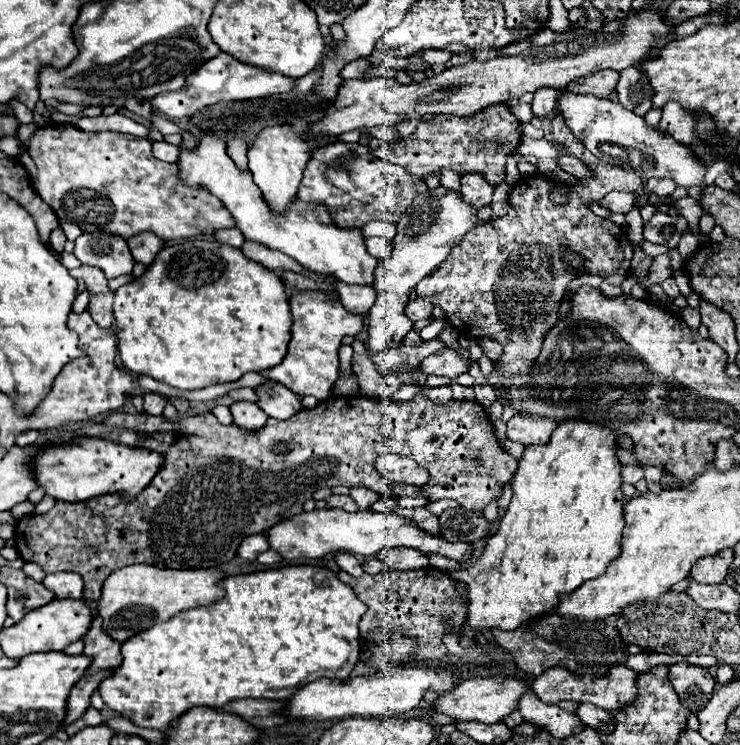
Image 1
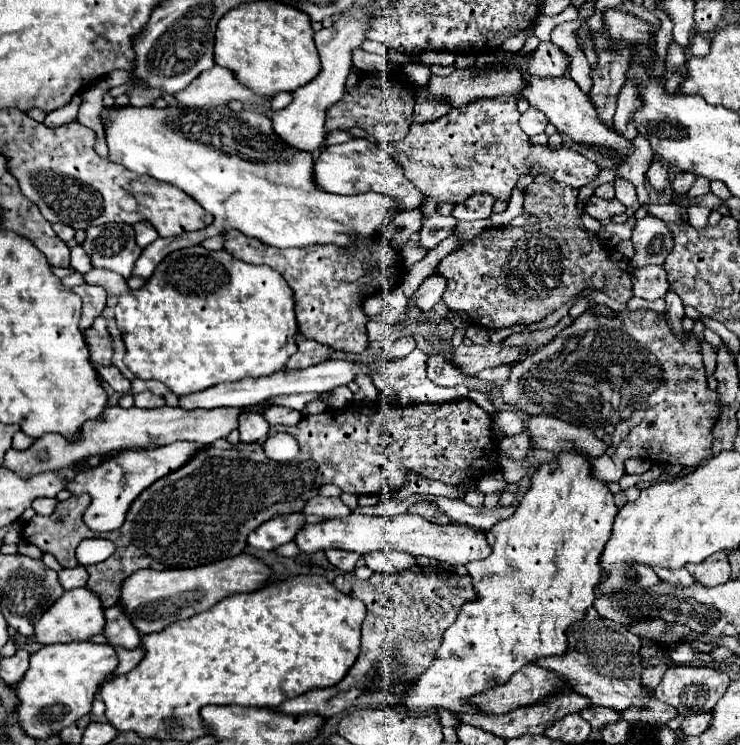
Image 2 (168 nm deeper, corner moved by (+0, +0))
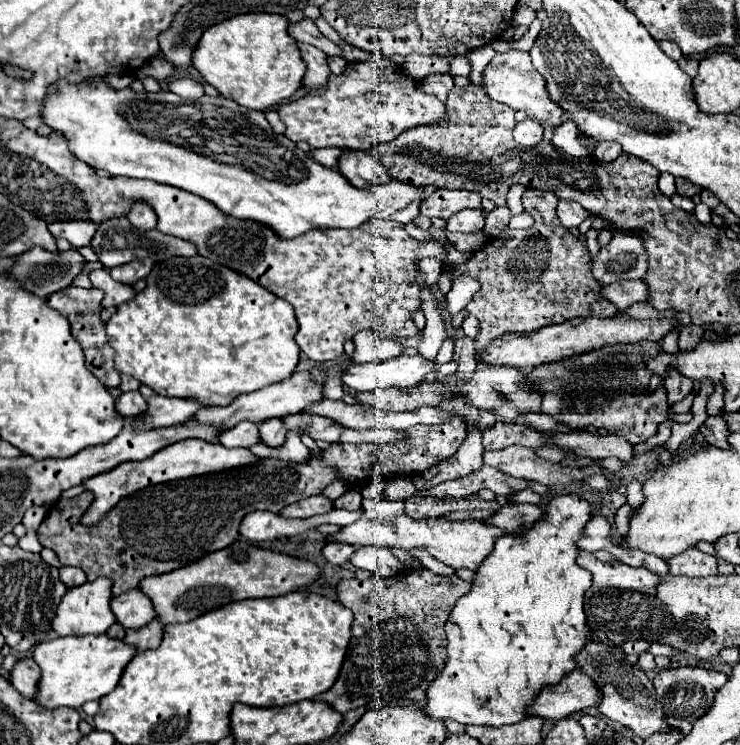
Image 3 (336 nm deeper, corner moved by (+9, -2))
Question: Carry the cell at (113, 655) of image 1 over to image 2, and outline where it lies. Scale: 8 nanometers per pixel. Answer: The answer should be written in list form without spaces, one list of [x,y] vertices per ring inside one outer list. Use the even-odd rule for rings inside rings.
[[[113,605],[111,609],[105,609],[105,629],[103,635],[111,647],[125,647],[125,649],[135,649],[139,645],[139,631],[131,625],[127,615],[119,605]]]

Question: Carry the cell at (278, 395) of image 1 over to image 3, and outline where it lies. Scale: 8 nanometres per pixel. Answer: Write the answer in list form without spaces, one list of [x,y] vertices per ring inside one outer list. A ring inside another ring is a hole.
[[[266,419],[260,423],[260,439],[268,447],[280,447],[286,439],[286,429],[280,419]]]

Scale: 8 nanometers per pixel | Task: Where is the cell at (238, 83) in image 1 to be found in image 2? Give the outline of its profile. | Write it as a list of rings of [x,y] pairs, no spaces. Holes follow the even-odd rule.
[[[219,65],[195,77],[195,81],[187,85],[187,89],[175,93],[177,105],[185,109],[227,105],[233,99],[241,101],[247,107],[259,107],[271,101],[271,97],[259,97],[257,93],[251,93],[251,89],[247,89],[245,85],[241,85],[241,81],[237,81],[235,73]]]

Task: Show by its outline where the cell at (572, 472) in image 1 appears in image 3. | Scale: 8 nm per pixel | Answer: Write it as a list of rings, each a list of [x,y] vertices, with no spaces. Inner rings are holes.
[[[560,495],[546,505],[544,517],[530,531],[496,539],[494,551],[476,571],[470,593],[456,603],[446,621],[448,661],[426,691],[428,703],[424,711],[430,719],[454,719],[462,725],[486,727],[518,723],[530,717],[526,709],[546,685],[556,685],[564,675],[578,669],[576,655],[586,647],[592,633],[584,615],[584,593],[592,585],[592,575],[576,563],[576,541],[590,513],[588,501],[576,495]]]

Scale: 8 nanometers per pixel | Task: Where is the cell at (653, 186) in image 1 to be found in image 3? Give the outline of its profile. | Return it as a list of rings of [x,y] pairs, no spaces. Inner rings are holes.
[[[680,177],[676,179],[676,189],[678,189],[678,195],[684,195],[684,197],[694,197],[696,193],[702,191],[700,185],[696,185],[696,183],[688,181],[688,179],[680,179]]]

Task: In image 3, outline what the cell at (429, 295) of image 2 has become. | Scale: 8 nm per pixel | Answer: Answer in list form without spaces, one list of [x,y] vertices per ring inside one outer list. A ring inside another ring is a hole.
[[[424,257],[418,263],[418,271],[420,271],[420,279],[424,281],[424,285],[434,285],[440,277],[442,261],[438,257]]]

